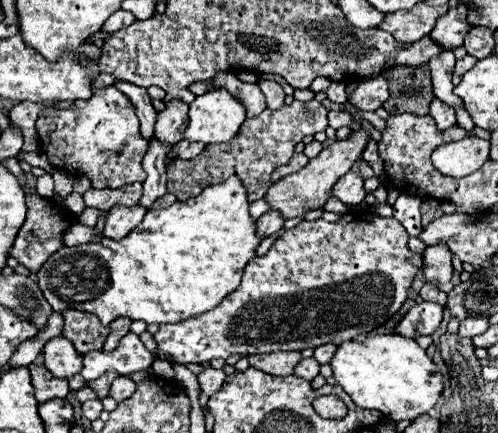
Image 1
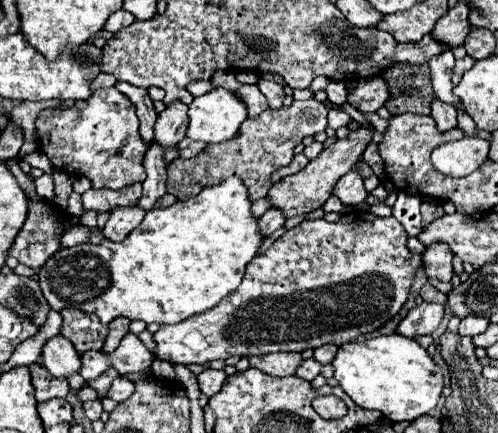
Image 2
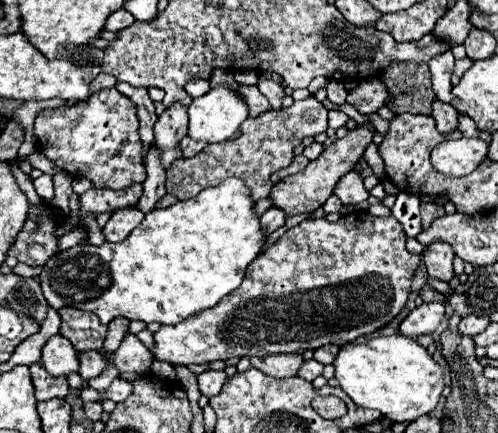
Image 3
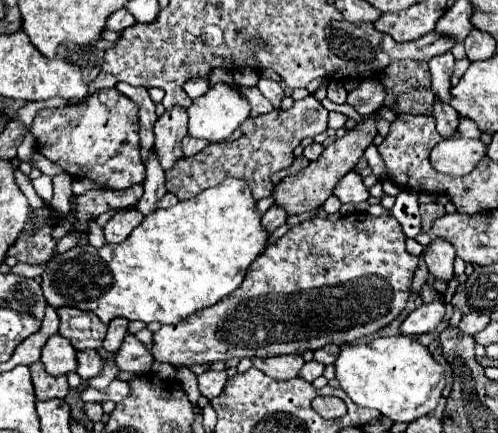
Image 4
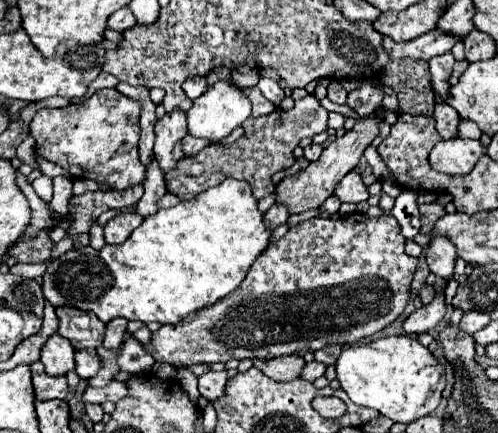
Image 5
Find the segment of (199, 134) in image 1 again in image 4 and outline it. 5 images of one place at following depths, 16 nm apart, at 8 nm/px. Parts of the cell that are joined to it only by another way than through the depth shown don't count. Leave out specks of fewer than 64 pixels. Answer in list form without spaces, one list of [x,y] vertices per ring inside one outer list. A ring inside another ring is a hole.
[[[216,84],[188,108],[188,134],[208,142],[224,142],[250,116],[248,102],[238,90]]]

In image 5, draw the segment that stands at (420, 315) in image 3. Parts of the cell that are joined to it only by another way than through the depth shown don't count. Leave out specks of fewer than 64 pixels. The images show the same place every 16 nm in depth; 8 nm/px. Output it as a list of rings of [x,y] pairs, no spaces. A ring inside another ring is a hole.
[[[436,292],[436,298],[428,304],[428,306],[422,306],[418,310],[414,310],[406,322],[404,322],[404,334],[408,336],[418,336],[418,334],[424,334],[424,332],[430,332],[434,330],[440,320],[444,318],[446,314],[446,302],[444,302],[444,292]]]

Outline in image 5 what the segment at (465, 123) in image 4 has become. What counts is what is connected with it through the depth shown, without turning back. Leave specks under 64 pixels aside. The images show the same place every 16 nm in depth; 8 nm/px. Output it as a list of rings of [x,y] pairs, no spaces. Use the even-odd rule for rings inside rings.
[[[462,120],[460,126],[458,126],[458,134],[460,134],[462,138],[476,138],[476,140],[478,140],[482,132],[480,132],[480,128],[478,128],[476,124],[472,124],[470,120]]]

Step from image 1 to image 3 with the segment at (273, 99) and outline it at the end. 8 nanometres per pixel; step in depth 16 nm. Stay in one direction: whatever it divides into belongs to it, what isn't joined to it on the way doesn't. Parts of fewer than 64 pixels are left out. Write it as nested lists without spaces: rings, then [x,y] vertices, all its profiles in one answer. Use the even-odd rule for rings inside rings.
[[[260,78],[258,88],[260,88],[260,92],[262,92],[262,94],[268,98],[270,106],[272,106],[274,110],[278,110],[278,108],[282,106],[284,88],[282,88],[278,82],[274,82],[274,80],[266,80],[266,78]]]

